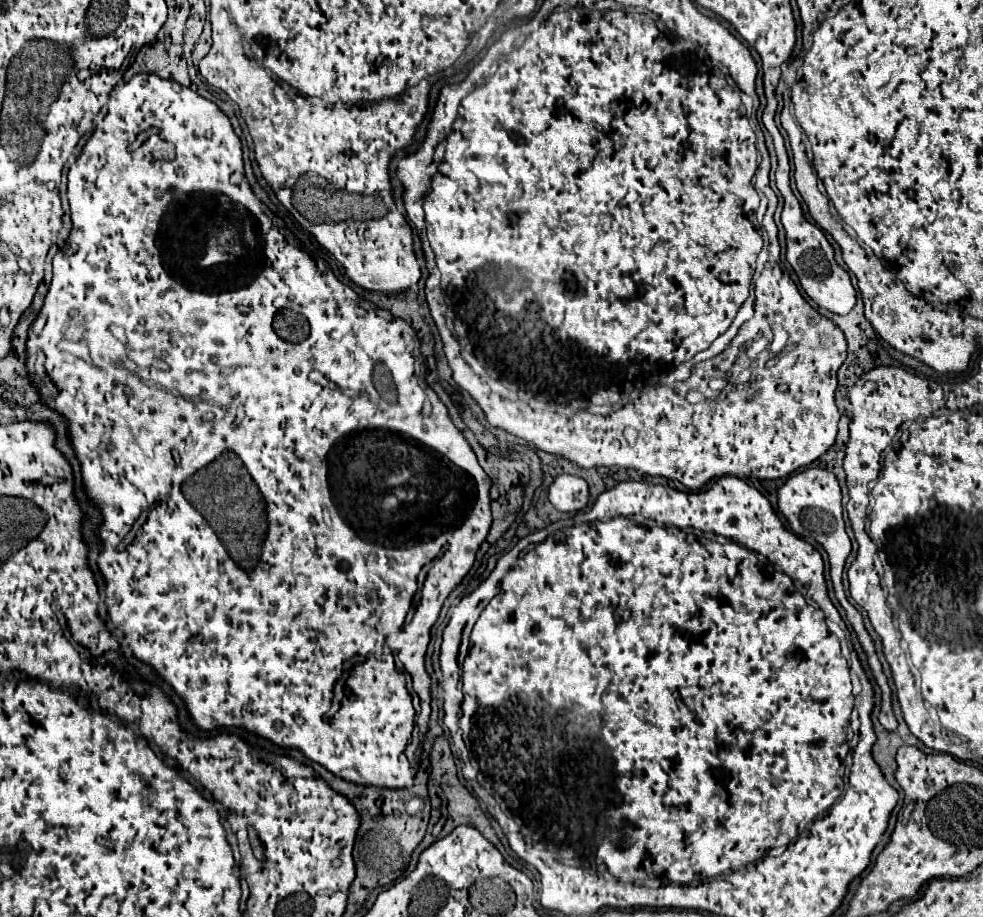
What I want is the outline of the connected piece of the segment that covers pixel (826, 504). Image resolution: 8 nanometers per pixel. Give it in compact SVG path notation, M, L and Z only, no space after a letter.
M808 468L808 470L802 470L802 472L796 472L792 474L786 484L778 490L778 510L782 512L782 516L788 520L790 528L798 534L798 536L806 536L806 538L814 538L818 544L822 544L822 548L826 550L828 554L828 560L830 560L830 576L832 576L832 582L834 582L834 590L836 590L836 598L840 600L842 608L846 610L846 616L848 616L848 622L854 626L854 632L858 634L860 638L860 644L862 648L866 650L868 654L868 664L870 664L870 670L878 682L878 686L882 688L882 710L880 710L880 724L894 732L894 728L898 726L896 722L896 716L892 712L892 690L888 686L888 680L882 672L882 664L876 656L876 648L874 648L874 640L870 638L866 626L864 626L864 618L860 614L860 610L856 610L848 598L846 598L846 592L844 592L844 586L842 586L842 572L844 572L844 564L846 564L846 558L852 550L852 544L850 544L850 538L846 534L846 526L844 526L844 518L842 518L842 490L838 486L838 480L832 472L828 470L822 470L822 468Z

